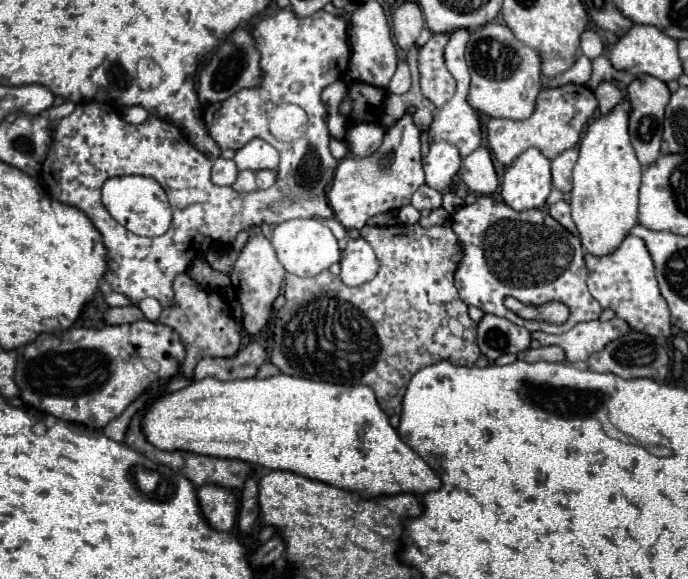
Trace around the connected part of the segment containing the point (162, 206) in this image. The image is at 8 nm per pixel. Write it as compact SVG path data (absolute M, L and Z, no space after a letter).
M144 176L110 178L102 188L102 204L118 224L122 224L126 230L138 236L162 236L172 222L168 196L154 178L144 178Z

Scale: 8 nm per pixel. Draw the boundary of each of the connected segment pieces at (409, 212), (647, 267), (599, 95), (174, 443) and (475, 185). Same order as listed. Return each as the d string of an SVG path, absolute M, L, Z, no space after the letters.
M404 206L398 210L398 222L400 224L416 224L420 220L420 212L414 206Z
M626 236L622 244L606 256L584 256L588 268L588 290L600 302L602 308L610 308L618 318L624 318L630 328L640 330L652 338L668 338L672 334L670 310L660 294L652 258L644 246L644 240L636 236Z
M602 82L594 90L594 96L598 100L600 114L608 114L608 110L612 110L612 106L616 106L616 102L620 102L620 98L624 98L622 92L618 90L618 86L612 84L612 82Z
M286 374L270 376L266 380L246 378L232 382L204 378L160 398L160 402L148 410L148 418L144 418L144 434L148 434L148 442L160 450L192 450L194 454L260 464L268 470L290 470L324 484L358 492L364 498L400 492L426 494L428 490L440 488L440 478L400 440L368 386L316 382Z
M478 148L462 160L460 180L476 194L492 194L498 188L498 176L494 172L492 158L486 148Z

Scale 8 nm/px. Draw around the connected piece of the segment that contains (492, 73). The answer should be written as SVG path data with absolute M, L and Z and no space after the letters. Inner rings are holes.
M488 24L470 34L466 46L466 64L472 74L468 104L490 118L526 120L532 116L532 106L540 94L540 58L524 46L504 24Z

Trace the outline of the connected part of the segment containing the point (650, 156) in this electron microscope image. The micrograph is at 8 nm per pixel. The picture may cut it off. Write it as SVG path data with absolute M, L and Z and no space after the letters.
M638 76L628 86L628 98L632 102L632 114L630 114L630 138L632 146L636 150L636 156L642 166L648 166L656 162L660 156L660 140L662 140L662 122L664 122L664 108L670 100L670 92L666 84L652 76Z

